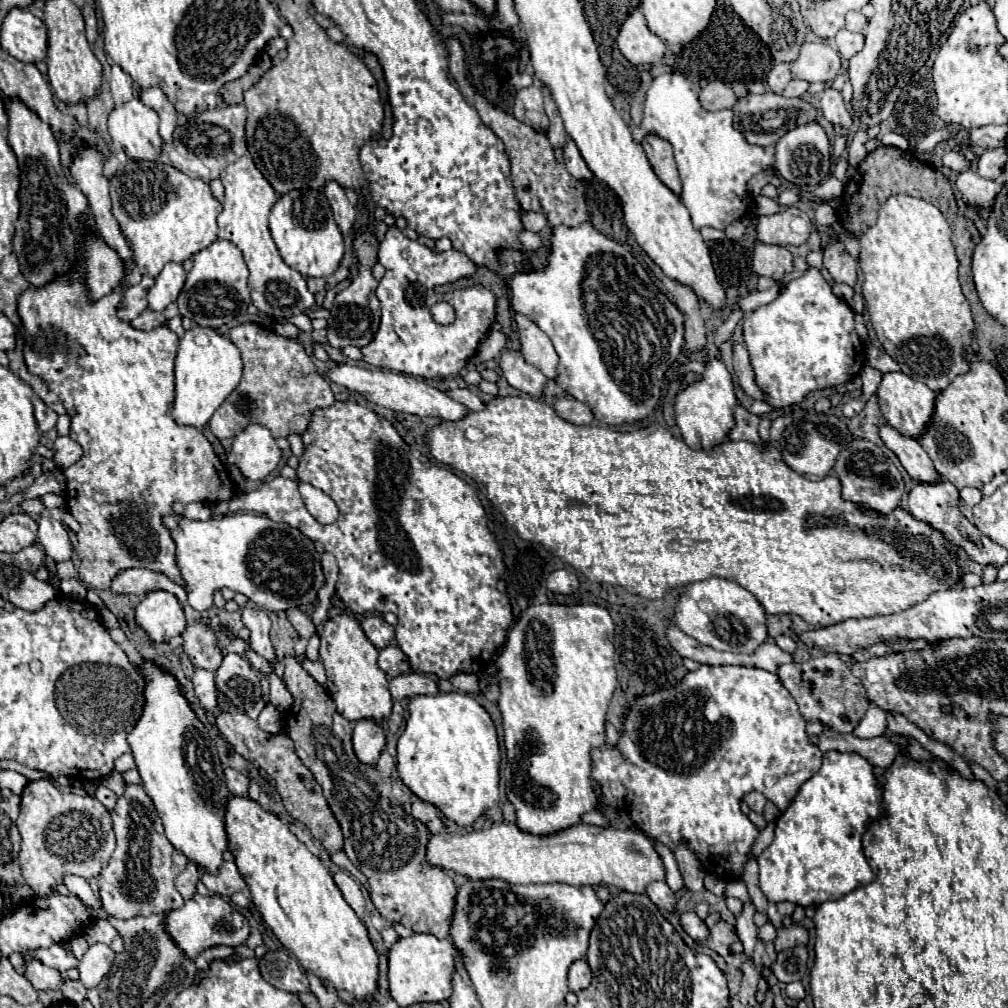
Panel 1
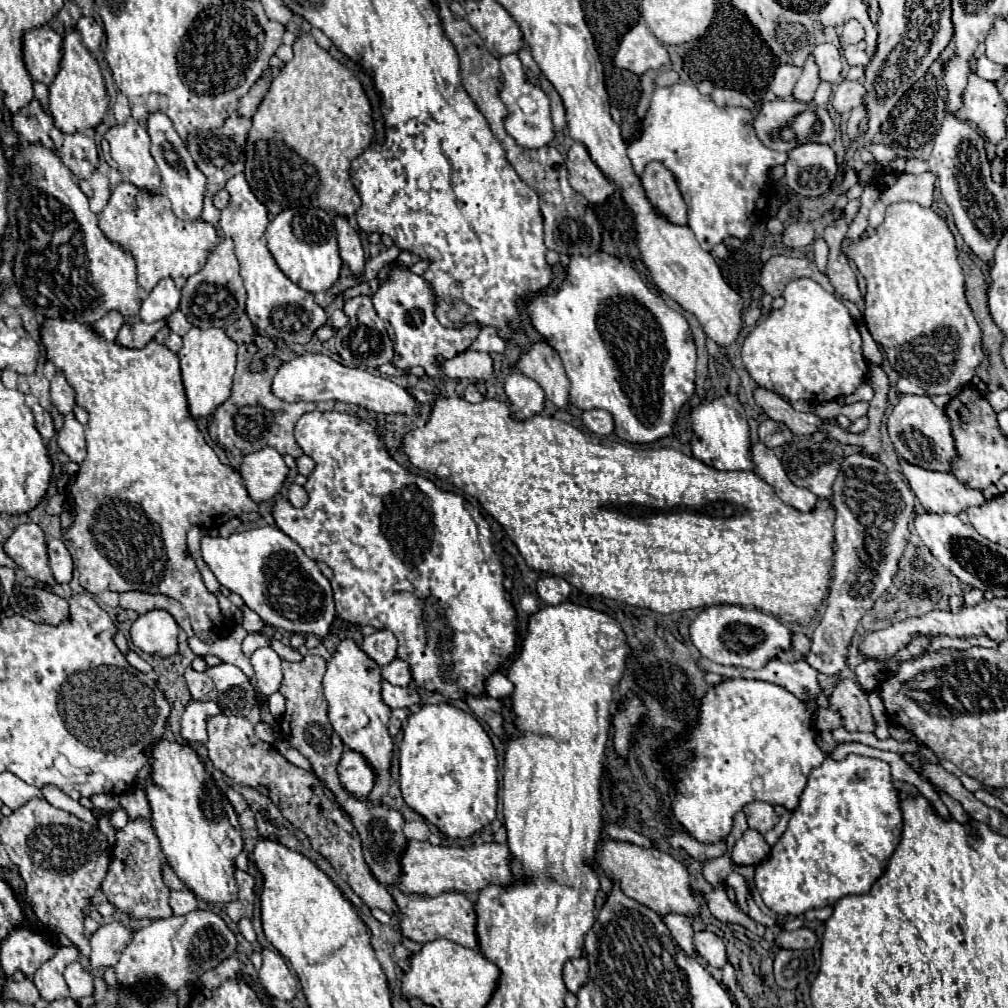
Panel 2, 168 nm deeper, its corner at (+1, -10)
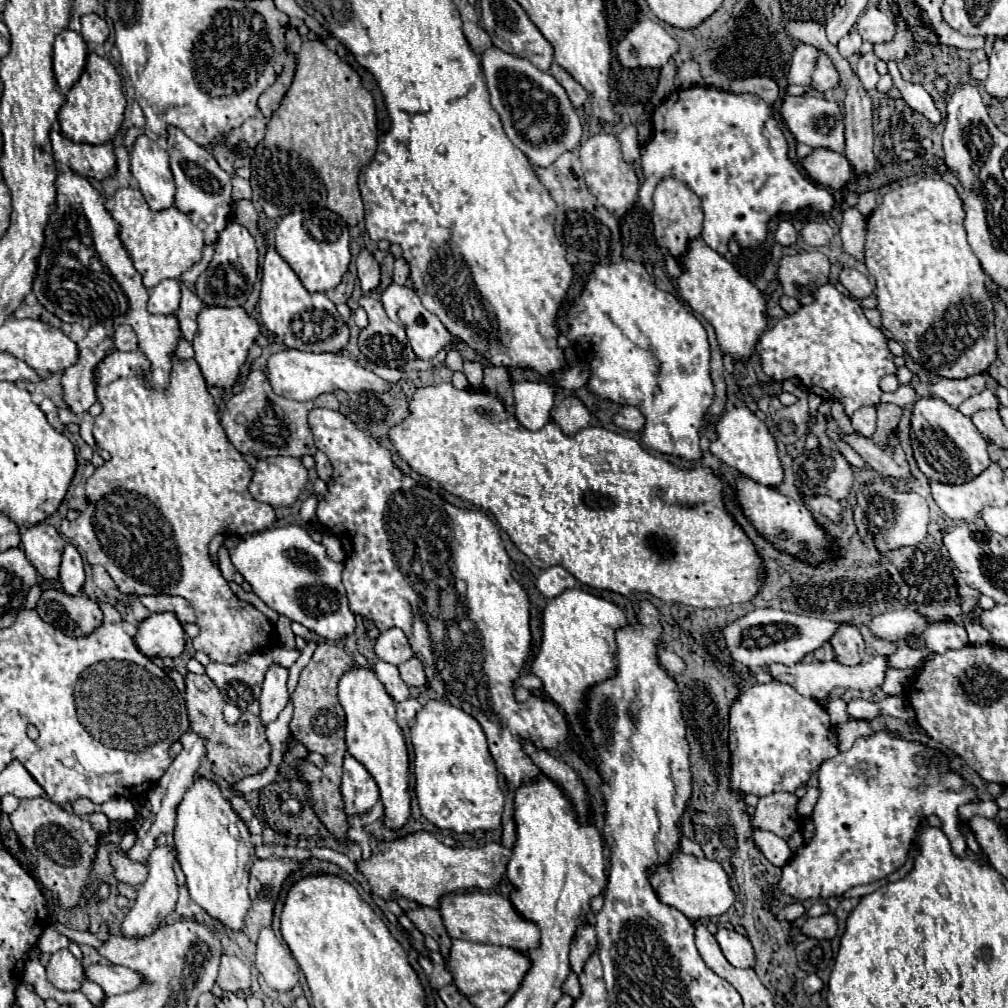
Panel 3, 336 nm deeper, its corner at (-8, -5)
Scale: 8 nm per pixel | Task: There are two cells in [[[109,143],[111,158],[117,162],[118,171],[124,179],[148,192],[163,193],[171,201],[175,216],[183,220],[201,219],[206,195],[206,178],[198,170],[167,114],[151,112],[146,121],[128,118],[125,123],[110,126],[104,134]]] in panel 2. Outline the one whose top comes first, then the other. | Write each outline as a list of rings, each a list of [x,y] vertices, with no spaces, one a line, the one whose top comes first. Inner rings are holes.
[[[151,112],[145,123],[150,137],[150,151],[160,170],[162,184],[160,193],[163,193],[167,196],[168,201],[171,201],[171,209],[178,218],[191,221],[201,219],[206,195],[206,178],[191,159],[185,140],[177,134],[173,122],[164,112]]]
[[[128,118],[125,123],[110,126],[104,134],[109,143],[111,158],[117,162],[118,171],[124,179],[148,192],[160,193],[161,177],[159,167],[150,151],[150,137],[145,122]]]

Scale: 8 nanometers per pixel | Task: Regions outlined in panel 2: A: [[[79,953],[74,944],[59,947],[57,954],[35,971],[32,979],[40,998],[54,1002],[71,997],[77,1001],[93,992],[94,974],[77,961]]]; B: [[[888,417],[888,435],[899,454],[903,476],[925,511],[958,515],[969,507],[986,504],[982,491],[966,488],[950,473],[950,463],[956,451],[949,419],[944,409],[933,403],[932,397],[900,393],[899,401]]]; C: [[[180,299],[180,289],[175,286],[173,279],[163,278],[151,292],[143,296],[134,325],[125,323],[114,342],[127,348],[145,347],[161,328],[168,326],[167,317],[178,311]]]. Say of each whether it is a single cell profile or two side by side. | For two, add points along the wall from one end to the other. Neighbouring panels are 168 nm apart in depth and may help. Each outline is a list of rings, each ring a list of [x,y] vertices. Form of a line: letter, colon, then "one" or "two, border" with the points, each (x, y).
A: two, border (76, 961), (72, 961), (63, 971), (64, 982), (70, 996)
B: two, border (900, 457), (927, 469), (949, 472)
C: two, border (137, 318), (147, 323), (163, 318), (166, 319)

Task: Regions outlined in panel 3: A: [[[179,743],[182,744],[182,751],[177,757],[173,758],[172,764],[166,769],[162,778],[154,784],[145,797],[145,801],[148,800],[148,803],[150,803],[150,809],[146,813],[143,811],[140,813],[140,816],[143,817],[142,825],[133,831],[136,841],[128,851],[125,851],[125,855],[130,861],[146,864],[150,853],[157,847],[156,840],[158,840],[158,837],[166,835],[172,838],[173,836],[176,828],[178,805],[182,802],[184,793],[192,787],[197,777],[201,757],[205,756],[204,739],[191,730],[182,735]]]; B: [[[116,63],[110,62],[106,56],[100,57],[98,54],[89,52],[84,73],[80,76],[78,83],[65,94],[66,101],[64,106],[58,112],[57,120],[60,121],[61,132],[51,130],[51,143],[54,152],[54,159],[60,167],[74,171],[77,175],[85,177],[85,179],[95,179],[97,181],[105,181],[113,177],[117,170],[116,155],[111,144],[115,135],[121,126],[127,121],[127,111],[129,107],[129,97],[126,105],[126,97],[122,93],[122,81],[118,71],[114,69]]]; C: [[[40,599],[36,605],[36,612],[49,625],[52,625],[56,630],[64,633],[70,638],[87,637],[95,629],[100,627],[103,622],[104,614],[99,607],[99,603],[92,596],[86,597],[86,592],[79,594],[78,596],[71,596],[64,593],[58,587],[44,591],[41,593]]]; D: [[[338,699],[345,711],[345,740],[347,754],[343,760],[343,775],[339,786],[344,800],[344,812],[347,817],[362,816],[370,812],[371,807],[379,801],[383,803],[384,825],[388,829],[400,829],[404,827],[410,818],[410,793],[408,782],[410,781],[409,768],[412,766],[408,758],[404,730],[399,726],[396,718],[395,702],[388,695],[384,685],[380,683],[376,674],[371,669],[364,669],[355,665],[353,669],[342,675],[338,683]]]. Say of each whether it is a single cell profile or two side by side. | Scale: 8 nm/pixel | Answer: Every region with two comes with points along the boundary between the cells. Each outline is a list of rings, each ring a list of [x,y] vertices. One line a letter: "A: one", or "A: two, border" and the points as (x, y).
A: one
B: two, border (60, 132), (77, 143), (102, 144), (110, 142)
C: one
D: two, border (347, 754), (351, 754), (365, 768), (375, 782), (380, 798)

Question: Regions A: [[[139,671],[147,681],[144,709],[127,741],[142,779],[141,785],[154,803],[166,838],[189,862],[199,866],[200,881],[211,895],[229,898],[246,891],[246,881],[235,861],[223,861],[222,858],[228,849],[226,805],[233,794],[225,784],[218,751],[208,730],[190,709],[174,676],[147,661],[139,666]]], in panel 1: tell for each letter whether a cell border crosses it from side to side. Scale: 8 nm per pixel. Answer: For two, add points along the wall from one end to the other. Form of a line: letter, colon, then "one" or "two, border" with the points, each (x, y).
A: two, border (223, 861), (216, 874), (209, 873), (203, 868), (200, 870)

